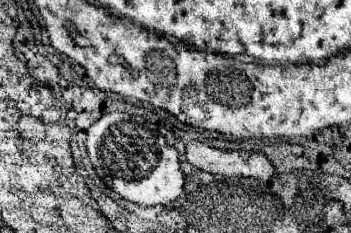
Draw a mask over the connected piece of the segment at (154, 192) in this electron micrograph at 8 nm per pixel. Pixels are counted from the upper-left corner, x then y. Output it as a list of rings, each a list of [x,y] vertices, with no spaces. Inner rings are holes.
[[[123,112],[103,114],[87,132],[87,154],[97,174],[105,184],[117,192],[121,198],[143,204],[169,204],[183,194],[185,176],[181,172],[179,154],[173,146],[167,144],[165,136],[157,130],[147,130],[137,126],[131,116]]]

